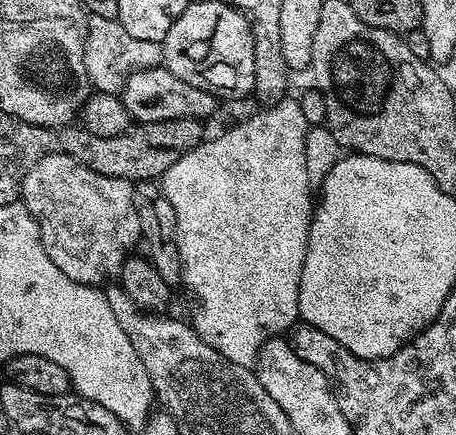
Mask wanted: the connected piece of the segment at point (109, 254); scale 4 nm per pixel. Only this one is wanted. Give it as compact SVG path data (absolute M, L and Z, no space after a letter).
M68 154L40 158L40 162L36 162L36 166L32 166L24 178L20 200L38 223L42 251L48 254L52 262L56 262L61 272L78 284L105 285L111 278L117 277L127 256L137 249L134 247L142 240L140 218L134 201L134 184L124 178L96 174L96 170L84 166L84 162Z

